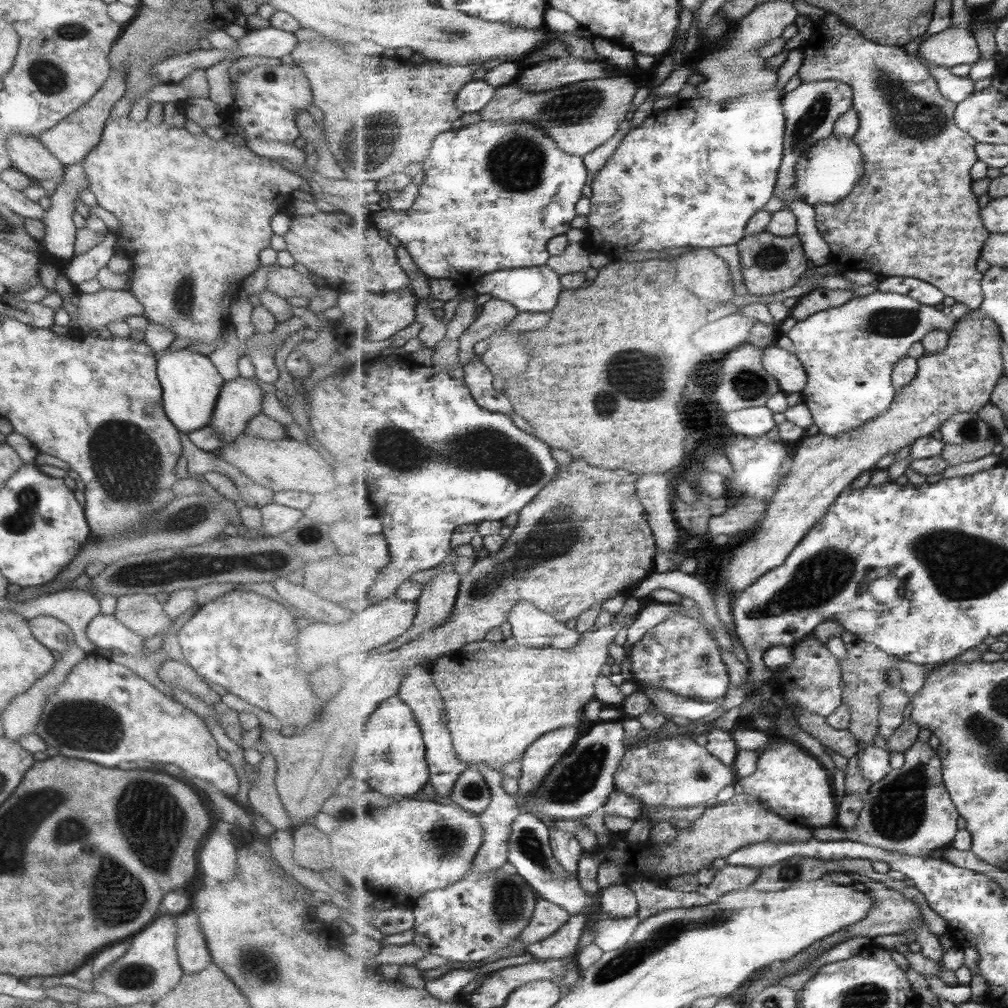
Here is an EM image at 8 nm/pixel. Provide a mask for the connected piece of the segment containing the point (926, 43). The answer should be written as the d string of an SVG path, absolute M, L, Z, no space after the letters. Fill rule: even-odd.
M949 27L928 35L919 46L919 56L927 62L954 68L961 64L976 64L982 60L981 48L970 28Z

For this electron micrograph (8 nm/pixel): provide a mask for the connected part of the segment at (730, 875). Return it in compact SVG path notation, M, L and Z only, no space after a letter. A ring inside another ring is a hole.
M726 865L718 870L713 881L708 885L712 890L718 890L724 896L734 893L734 890L742 890L753 886L760 878L762 868L750 868L749 866Z

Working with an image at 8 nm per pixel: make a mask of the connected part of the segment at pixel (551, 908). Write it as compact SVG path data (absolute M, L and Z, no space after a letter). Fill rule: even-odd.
M538 895L538 903L532 924L521 934L521 940L525 944L533 945L560 932L572 917L569 910L544 899L542 895Z

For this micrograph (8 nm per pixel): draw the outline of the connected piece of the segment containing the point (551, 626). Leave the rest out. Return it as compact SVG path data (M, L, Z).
M530 601L516 603L509 623L518 642L534 649L560 648L570 651L582 643L583 634L568 628L566 623L538 609Z

